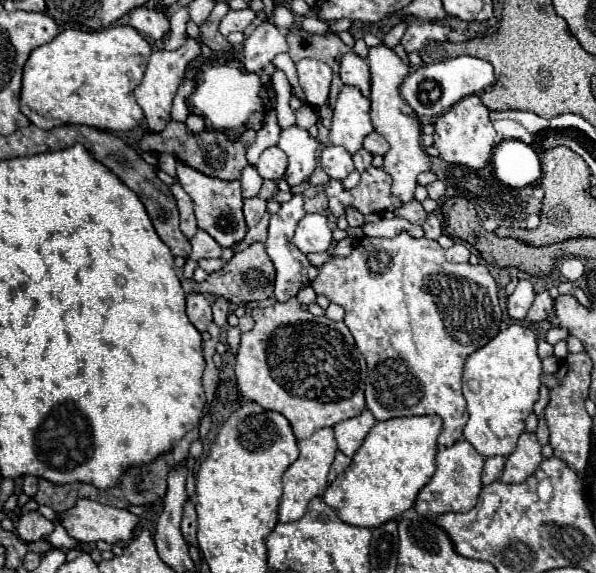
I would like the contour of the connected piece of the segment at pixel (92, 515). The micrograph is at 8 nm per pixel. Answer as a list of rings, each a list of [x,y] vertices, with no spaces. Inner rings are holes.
[[[79,499],[79,503],[59,519],[67,533],[81,543],[127,543],[133,539],[139,517],[127,509]]]

